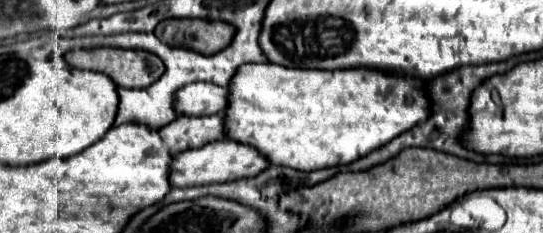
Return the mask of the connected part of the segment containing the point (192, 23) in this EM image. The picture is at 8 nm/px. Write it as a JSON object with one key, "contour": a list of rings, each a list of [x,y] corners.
{"contour":[[[177,19],[177,21],[161,21],[161,41],[169,43],[177,37],[179,47],[187,49],[223,49],[231,43],[233,27],[223,21],[207,21],[207,19]]]}

